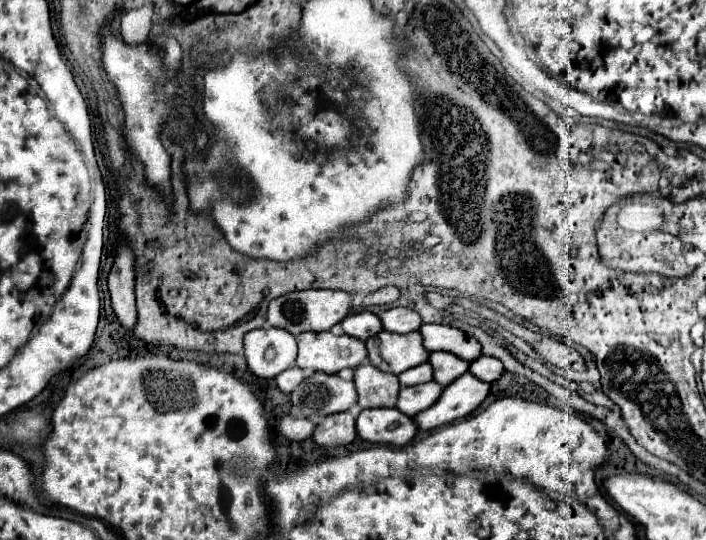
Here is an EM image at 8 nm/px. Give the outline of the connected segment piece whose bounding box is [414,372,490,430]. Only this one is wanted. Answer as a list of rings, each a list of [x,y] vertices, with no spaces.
[[[466,372],[444,388],[442,396],[434,406],[414,416],[414,422],[418,424],[420,430],[430,430],[454,422],[458,418],[464,418],[484,402],[488,392],[490,392],[490,384]]]

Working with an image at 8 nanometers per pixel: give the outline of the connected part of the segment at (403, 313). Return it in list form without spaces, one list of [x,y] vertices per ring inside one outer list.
[[[390,308],[382,314],[382,326],[388,332],[398,332],[398,334],[406,334],[406,332],[414,332],[422,326],[422,318],[418,312],[410,310],[410,308]]]

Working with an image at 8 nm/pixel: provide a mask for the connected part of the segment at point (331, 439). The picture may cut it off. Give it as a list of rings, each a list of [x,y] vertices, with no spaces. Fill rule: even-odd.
[[[350,412],[326,416],[314,430],[314,442],[322,448],[348,446],[356,438],[354,416]]]

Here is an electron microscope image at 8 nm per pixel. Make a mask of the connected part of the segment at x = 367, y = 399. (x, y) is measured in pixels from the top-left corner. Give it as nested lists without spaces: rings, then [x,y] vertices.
[[[372,364],[354,368],[358,408],[394,408],[400,392],[398,376],[386,374]]]

